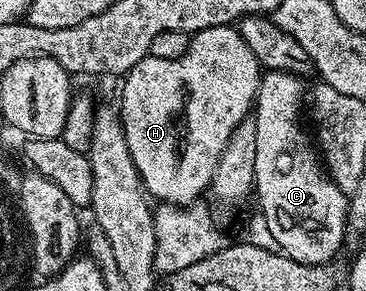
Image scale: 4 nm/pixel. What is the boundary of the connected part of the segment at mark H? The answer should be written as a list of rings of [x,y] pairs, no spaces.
[[[235,26],[211,27],[197,31],[195,35],[188,39],[188,48],[182,53],[182,57],[173,59],[153,59],[151,57],[138,61],[127,75],[123,76],[124,92],[120,95],[118,110],[120,121],[124,125],[126,133],[126,145],[130,149],[130,157],[140,174],[140,181],[144,184],[144,190],[153,200],[160,203],[175,203],[177,205],[187,205],[195,203],[201,198],[200,195],[209,190],[212,178],[214,177],[215,167],[218,165],[219,158],[222,157],[223,150],[226,149],[227,142],[230,141],[234,129],[244,118],[250,115],[256,102],[256,90],[260,88],[260,76],[262,68],[260,62],[250,53],[246,41],[242,41],[239,30]]]

